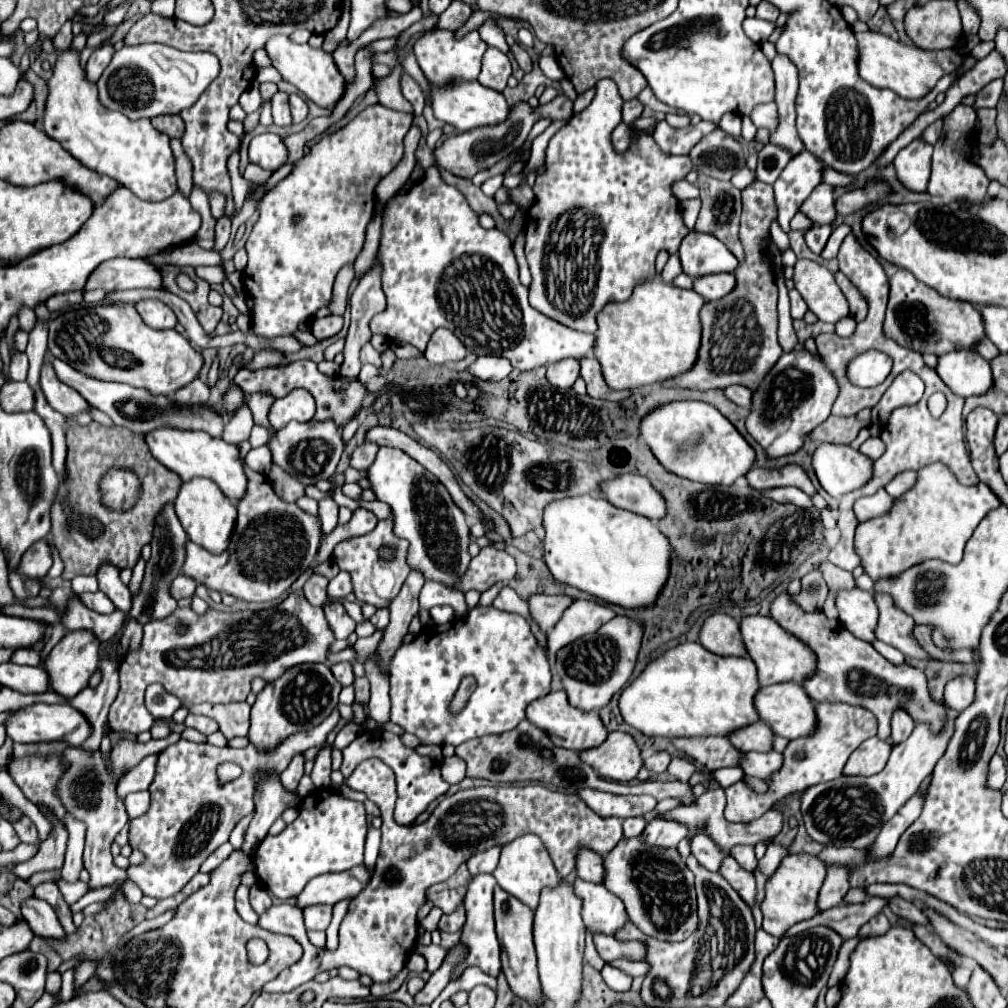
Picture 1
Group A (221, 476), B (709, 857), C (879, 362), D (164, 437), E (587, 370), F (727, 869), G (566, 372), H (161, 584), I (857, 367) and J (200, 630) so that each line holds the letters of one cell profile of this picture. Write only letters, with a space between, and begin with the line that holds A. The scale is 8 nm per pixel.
A D
B
C I
E
F
G
H
J

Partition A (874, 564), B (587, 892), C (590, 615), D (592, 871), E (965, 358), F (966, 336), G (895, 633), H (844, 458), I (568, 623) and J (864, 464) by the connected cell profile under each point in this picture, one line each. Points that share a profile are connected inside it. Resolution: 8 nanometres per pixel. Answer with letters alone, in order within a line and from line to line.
A
B
C I
D
E
F
G
H J

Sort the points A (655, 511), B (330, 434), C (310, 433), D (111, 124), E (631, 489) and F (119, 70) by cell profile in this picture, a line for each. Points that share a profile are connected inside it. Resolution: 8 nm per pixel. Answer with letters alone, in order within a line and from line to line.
A E
B C
D
F

